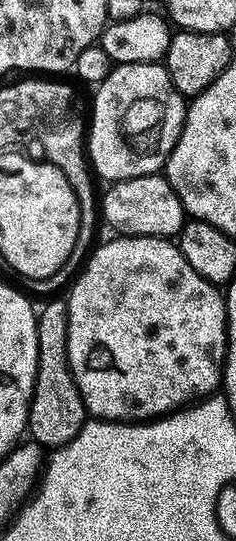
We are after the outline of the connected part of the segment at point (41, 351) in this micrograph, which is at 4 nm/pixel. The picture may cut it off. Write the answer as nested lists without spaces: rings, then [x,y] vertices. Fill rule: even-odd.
[[[65,301],[50,302],[41,307],[38,314],[38,371],[34,381],[34,394],[30,398],[30,420],[28,434],[43,448],[57,448],[68,444],[80,432],[83,422],[87,421],[86,406],[66,357],[66,337],[68,336],[68,306]]]

